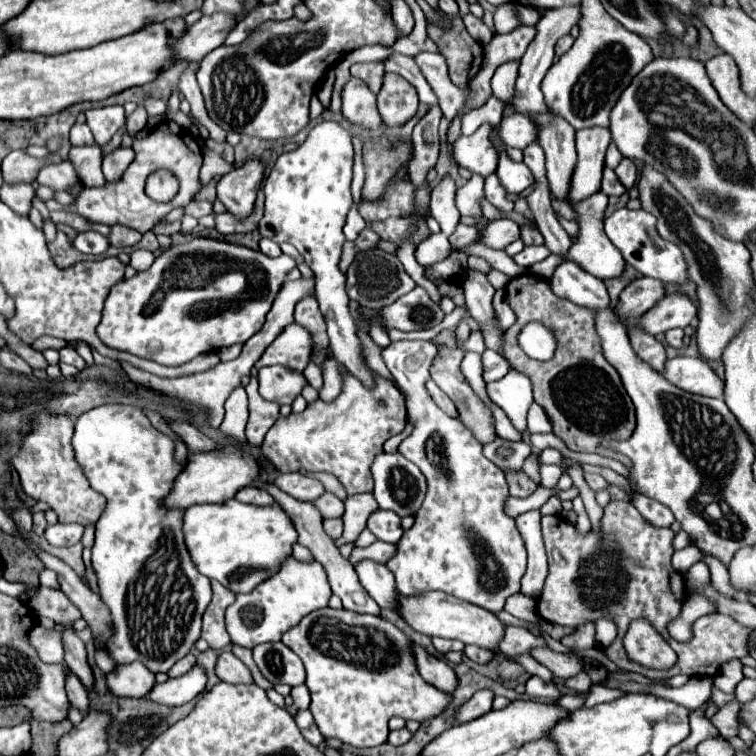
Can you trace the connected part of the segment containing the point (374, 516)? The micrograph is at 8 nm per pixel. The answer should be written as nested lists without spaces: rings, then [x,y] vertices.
[[[385,509],[373,511],[367,519],[367,527],[379,541],[385,541],[385,543],[395,543],[403,535],[401,517],[397,513],[385,511]]]

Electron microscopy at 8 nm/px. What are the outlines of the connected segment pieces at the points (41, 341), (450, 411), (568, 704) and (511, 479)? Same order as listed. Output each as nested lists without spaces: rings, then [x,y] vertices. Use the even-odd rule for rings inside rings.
[[[49,336],[41,337],[35,343],[33,343],[32,347],[37,350],[43,352],[45,349],[62,349],[63,347],[66,347],[68,344],[67,341],[62,339],[57,339]]]
[[[431,379],[427,381],[427,391],[431,393],[433,401],[435,401],[435,403],[437,403],[449,417],[455,417],[455,419],[459,417],[459,413],[457,413],[457,409],[455,409],[455,403],[453,403],[453,401],[451,401],[451,399],[449,399],[449,397],[435,385],[435,381],[431,381]]]
[[[563,695],[563,697],[557,701],[557,705],[563,707],[563,709],[567,709],[569,713],[575,711],[575,709],[579,709],[583,703],[585,703],[585,701],[583,701],[583,697],[579,697],[579,695]]]
[[[507,471],[505,477],[507,477],[507,483],[509,483],[511,497],[529,497],[537,489],[537,485],[523,471],[517,471],[517,473]]]

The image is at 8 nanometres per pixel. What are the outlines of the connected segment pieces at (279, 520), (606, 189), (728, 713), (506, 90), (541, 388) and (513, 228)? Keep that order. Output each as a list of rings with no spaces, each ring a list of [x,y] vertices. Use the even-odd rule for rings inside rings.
[[[229,499],[219,505],[193,505],[185,509],[183,537],[187,551],[191,553],[191,561],[195,561],[199,573],[203,573],[209,579],[217,579],[233,593],[251,593],[251,589],[255,589],[259,583],[275,575],[279,565],[285,561],[285,557],[291,555],[291,547],[297,541],[297,531],[291,519],[287,517],[287,513],[283,513],[281,505],[277,503],[271,507],[257,507],[257,505],[239,503],[237,499]]]
[[[605,167],[605,171],[603,171],[603,185],[601,185],[601,191],[603,193],[607,193],[607,195],[623,195],[623,193],[627,193],[627,189],[625,189],[625,185],[617,179],[617,175],[615,175],[615,171],[611,169],[611,167]]]
[[[731,701],[729,705],[721,707],[715,715],[713,715],[713,725],[719,729],[721,737],[729,739],[733,735],[737,735],[737,723],[739,723],[739,709],[741,703],[739,701]]]
[[[511,61],[511,63],[505,63],[505,65],[499,65],[499,69],[495,71],[493,79],[491,79],[491,89],[493,89],[493,95],[505,103],[505,109],[503,109],[503,117],[511,117],[511,115],[517,115],[515,109],[511,109],[511,97],[515,95],[515,79],[517,79],[517,67],[519,63]]]
[[[531,273],[511,279],[505,287],[505,293],[509,297],[511,309],[517,313],[517,323],[503,333],[501,353],[511,363],[511,367],[529,375],[533,383],[533,399],[543,407],[545,415],[553,425],[553,431],[565,441],[571,451],[599,453],[617,459],[625,467],[629,467],[631,461],[625,455],[613,449],[605,449],[601,445],[601,441],[605,439],[623,441],[631,437],[635,429],[635,409],[621,385],[617,371],[607,363],[601,353],[591,313],[583,313],[579,305],[557,297],[545,279]],[[533,319],[549,325],[557,337],[555,357],[547,363],[531,363],[531,359],[517,345],[519,329]]]
[[[497,219],[487,221],[481,243],[491,249],[505,249],[515,239],[519,239],[519,225],[511,219]]]

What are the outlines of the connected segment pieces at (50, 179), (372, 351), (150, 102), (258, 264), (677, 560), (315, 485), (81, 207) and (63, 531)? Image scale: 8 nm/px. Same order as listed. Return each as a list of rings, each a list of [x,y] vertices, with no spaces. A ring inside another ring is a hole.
[[[63,161],[59,165],[43,167],[37,175],[37,183],[47,185],[57,191],[71,191],[79,183],[79,179],[77,179],[77,173],[75,173],[71,161]]]
[[[362,318],[357,323],[357,335],[361,340],[362,347],[364,348],[367,365],[372,370],[377,371],[377,373],[379,373],[382,377],[385,377],[386,379],[393,381],[393,383],[397,387],[391,373],[387,369],[381,357],[382,348],[377,346],[371,339],[371,337],[367,333],[368,329],[369,329],[369,320]]]
[[[145,99],[141,105],[145,107],[145,111],[149,115],[161,115],[167,109],[167,103],[165,101],[157,101],[157,99]]]
[[[193,237],[187,243],[171,245],[147,271],[141,271],[133,279],[125,279],[111,289],[99,323],[99,339],[113,349],[127,351],[161,365],[181,365],[201,353],[245,343],[251,333],[261,329],[273,299],[293,267],[295,261],[287,255],[271,259],[261,251],[211,237]]]
[[[689,545],[689,547],[681,549],[681,551],[675,551],[675,555],[673,555],[673,567],[675,567],[681,575],[685,575],[687,569],[689,569],[693,563],[697,563],[697,561],[701,561],[701,551],[699,551],[695,545]]]
[[[283,473],[275,479],[275,485],[281,491],[289,493],[291,497],[303,499],[303,501],[315,501],[317,497],[325,493],[325,487],[317,479],[301,475],[301,473]]]
[[[162,121],[159,125],[151,129],[147,136],[143,139],[134,139],[132,149],[135,152],[135,159],[129,166],[129,169],[123,173],[121,177],[121,189],[117,187],[117,183],[107,183],[105,187],[85,187],[71,205],[61,205],[57,201],[49,201],[47,209],[49,211],[67,211],[67,213],[77,213],[81,217],[85,217],[89,223],[105,223],[105,225],[125,225],[131,229],[137,229],[139,233],[147,233],[151,231],[161,219],[165,219],[165,215],[175,209],[175,207],[185,207],[201,189],[199,183],[199,169],[203,165],[203,155],[201,155],[201,147],[195,141],[195,137],[177,125],[173,121]],[[153,169],[171,169],[175,171],[175,175],[179,177],[179,193],[165,205],[159,205],[155,201],[151,201],[145,193],[143,193],[143,185],[147,175]]]
[[[57,523],[45,529],[45,539],[53,545],[53,547],[69,547],[81,541],[83,535],[83,525],[75,525],[75,523]]]

